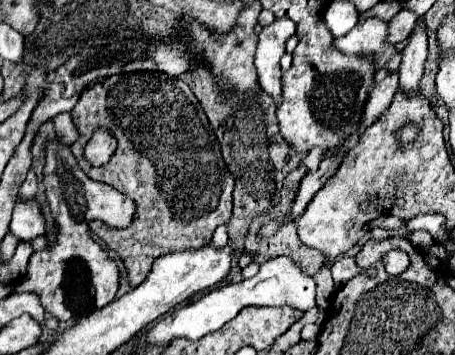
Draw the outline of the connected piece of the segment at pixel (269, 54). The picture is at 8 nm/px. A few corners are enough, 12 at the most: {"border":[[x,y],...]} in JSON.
{"border":[[277,18],[259,33],[255,67],[273,99],[281,95],[279,59],[295,35],[291,19]]}

